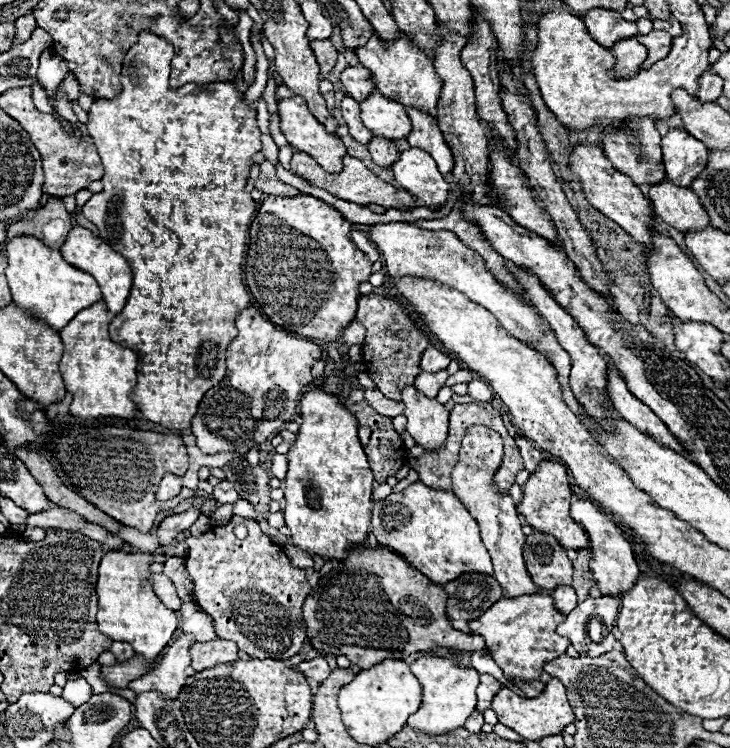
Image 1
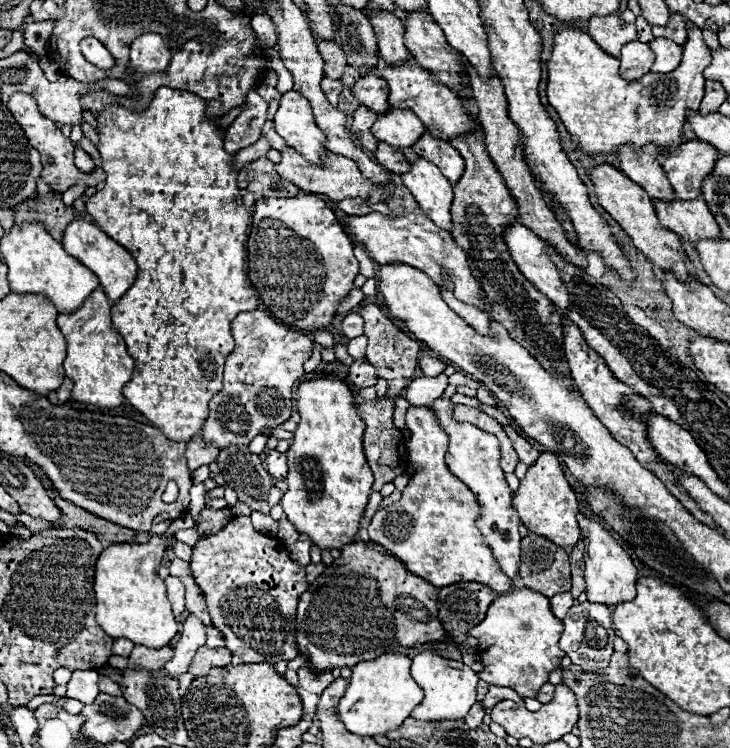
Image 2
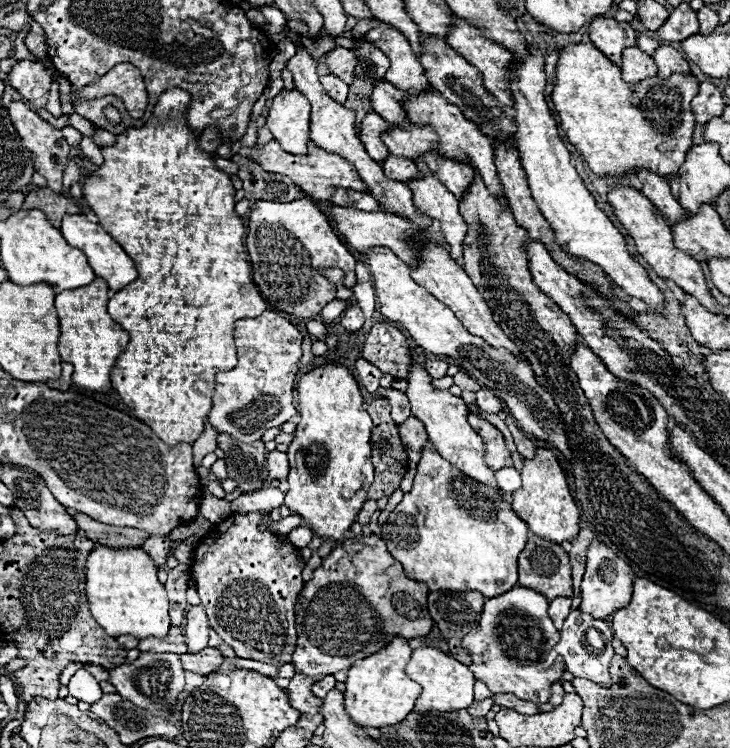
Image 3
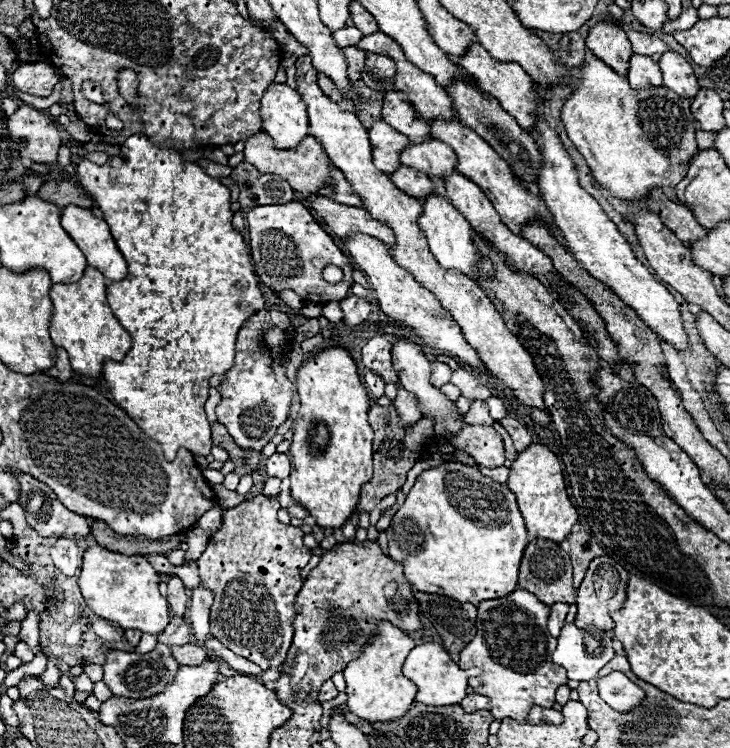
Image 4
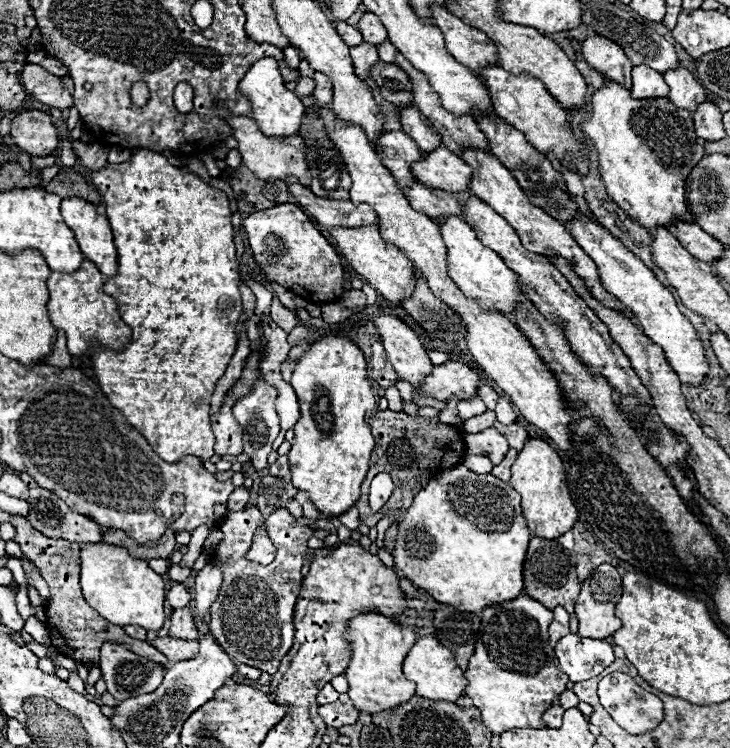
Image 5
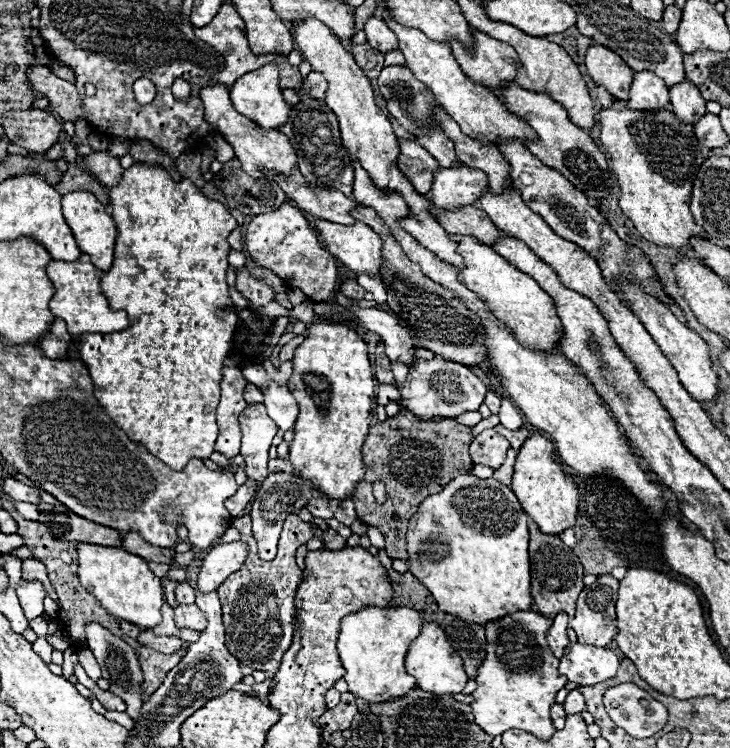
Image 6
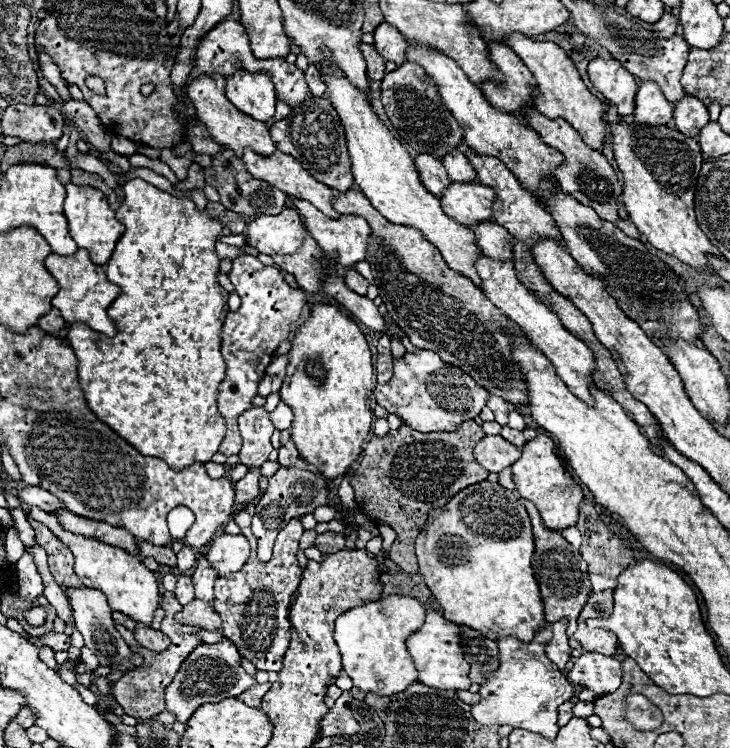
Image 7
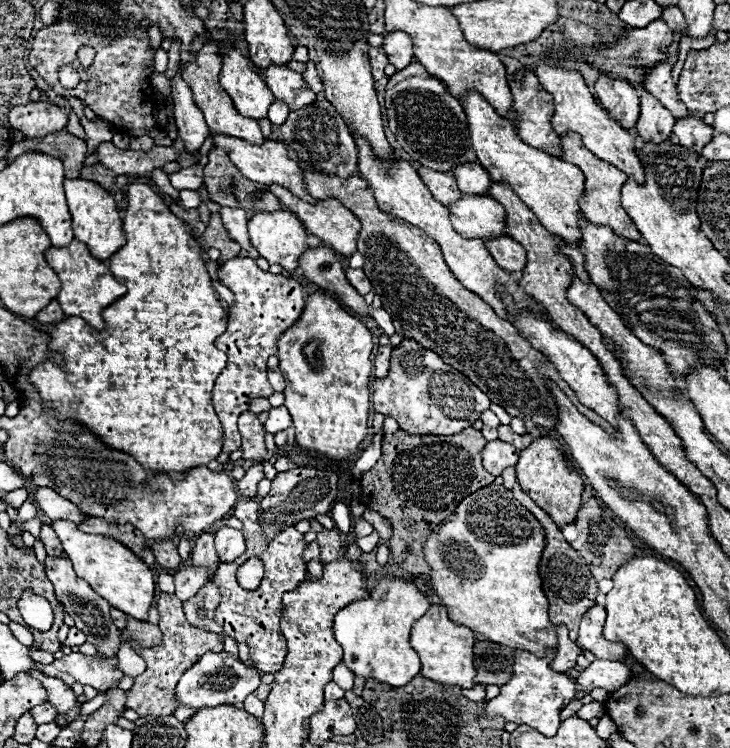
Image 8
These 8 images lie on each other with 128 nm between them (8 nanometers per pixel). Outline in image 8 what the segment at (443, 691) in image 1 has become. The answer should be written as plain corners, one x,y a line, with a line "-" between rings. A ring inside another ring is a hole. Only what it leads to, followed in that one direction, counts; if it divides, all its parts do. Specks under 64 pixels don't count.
432,604
430,610
414,622
412,626
412,648
418,652
422,662
422,674
424,678
430,678
434,682
442,684
454,684
462,688
474,686
474,644
476,636
466,626
458,626
448,618
448,610
444,604

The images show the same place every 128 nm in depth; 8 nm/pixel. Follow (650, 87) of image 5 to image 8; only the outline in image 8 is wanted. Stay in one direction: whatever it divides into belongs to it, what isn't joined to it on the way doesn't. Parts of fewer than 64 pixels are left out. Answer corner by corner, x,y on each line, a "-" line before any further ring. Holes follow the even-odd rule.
642,92
640,100
642,100
642,110
636,124
640,138
654,144
666,142
672,136
676,118
650,92

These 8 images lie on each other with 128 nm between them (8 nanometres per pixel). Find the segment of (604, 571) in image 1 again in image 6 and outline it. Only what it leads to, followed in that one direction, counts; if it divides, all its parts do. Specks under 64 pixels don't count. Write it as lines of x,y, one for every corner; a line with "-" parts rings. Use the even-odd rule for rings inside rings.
610,574
600,576
594,584
584,586
580,598
578,598
578,608
576,616
570,622
572,630
578,634
580,644
592,644
606,648
612,644
616,636
616,612
614,612
614,602
616,602
616,590
618,590
618,580
614,580

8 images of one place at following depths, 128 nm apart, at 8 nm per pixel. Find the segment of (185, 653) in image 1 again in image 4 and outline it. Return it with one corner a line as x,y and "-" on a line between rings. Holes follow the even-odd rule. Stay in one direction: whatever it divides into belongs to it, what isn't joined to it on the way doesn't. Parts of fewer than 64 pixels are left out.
200,584
198,588
192,590
192,602
190,602
190,624
192,624
192,634
198,644
202,644
208,638
208,618
210,618
210,606
212,606
214,594

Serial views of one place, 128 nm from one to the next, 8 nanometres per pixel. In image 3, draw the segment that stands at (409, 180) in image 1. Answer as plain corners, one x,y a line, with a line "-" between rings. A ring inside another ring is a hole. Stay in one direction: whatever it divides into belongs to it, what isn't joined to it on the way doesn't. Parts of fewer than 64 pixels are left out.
434,174
420,178
420,180
410,180
408,182
412,194
414,194
414,206
440,222
440,230
444,234
444,242
450,246
450,258
460,260
462,250
464,250
464,236
466,236
466,222
460,216
458,210
458,200
454,194
450,194

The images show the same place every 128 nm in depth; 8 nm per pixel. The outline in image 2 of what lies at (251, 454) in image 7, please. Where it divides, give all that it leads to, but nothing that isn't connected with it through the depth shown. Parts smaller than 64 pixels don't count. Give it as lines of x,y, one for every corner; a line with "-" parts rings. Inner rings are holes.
264,310
238,314
232,320
232,334
236,340
236,348
226,360
222,390
212,396
210,416
202,426
202,438
208,442
214,442
218,448
230,446
230,444
246,446
254,436
270,434
276,426
280,426
290,418
290,412
294,410
292,388
304,376
302,364
310,358
310,352
312,352
312,340
308,336
292,330
290,326
284,326

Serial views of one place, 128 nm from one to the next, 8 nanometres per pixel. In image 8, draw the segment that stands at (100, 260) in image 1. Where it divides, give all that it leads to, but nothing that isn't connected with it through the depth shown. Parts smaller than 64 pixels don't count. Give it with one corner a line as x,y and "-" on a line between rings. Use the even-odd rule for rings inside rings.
82,178
76,180
64,180
66,200
72,214
72,226
76,240
84,242
90,250
90,254
98,260
108,260
116,250
120,250
126,244
126,236
122,232
122,218
120,210
116,208
116,200
108,190
102,190
96,182
86,182

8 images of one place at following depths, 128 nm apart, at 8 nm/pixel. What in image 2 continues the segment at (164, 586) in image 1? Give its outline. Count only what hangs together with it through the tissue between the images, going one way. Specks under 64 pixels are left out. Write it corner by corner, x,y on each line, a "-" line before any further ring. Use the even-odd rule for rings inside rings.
168,576
164,582
168,586
168,600
172,604
172,612
174,616
178,616
184,612
184,584
176,576

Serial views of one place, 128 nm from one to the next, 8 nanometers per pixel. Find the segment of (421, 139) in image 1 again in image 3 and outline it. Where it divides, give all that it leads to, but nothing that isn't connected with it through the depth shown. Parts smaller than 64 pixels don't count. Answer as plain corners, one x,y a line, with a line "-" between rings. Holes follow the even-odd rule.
424,154
422,158
430,172
458,198
462,200
462,196
470,190
470,182
474,182
474,170
470,166
466,166
464,162
454,162
450,158
444,156
436,156
436,154

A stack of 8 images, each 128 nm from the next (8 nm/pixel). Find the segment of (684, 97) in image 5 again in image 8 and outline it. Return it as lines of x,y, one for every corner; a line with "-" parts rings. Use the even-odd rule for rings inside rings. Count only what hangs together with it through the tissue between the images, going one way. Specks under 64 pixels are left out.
688,116
684,120
676,120
674,136
680,142
680,146
684,146
686,150
690,150
694,154
702,154
702,148
712,142
714,132
702,120

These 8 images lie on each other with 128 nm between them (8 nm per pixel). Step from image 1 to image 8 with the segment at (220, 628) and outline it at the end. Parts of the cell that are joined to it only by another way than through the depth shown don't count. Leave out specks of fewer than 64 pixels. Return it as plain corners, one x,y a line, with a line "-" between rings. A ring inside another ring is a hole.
244,500
240,504
236,504
236,508
234,508
234,516
244,522
242,534
246,538
246,552
230,564
220,564
218,572
212,578
220,586
220,594
222,594
222,602
216,610
216,622
224,628
222,630
224,636
230,636
238,642
248,644
250,658
252,658
254,666
258,670
262,670
262,674
276,674
282,668
284,658
286,658
286,640
284,640
282,630
280,630
282,594
296,590
298,584
304,582
306,560
302,558
302,554
308,548
308,542
304,540
304,536
294,526
290,526
290,528
282,530
282,534
276,534
272,538
272,542
268,544
266,534
258,524
256,510
258,510
258,504
254,500
-
252,556
258,556
264,562
266,574
262,578
260,588
254,592
248,592
248,590
242,590
238,586
236,570
240,564
244,564

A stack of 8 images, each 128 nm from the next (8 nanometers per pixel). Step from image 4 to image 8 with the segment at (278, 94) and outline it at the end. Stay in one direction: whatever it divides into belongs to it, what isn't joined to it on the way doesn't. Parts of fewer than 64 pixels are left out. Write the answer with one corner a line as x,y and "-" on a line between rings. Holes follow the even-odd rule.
228,48
224,52
220,84
240,114
256,120
268,116
268,106
274,102
274,96
266,82
252,70
242,48

